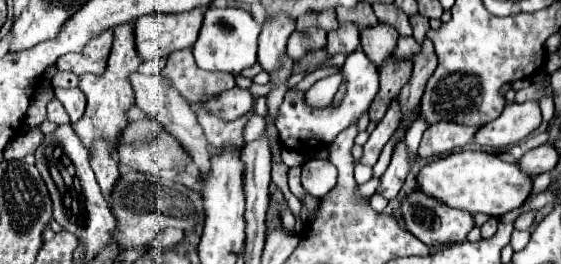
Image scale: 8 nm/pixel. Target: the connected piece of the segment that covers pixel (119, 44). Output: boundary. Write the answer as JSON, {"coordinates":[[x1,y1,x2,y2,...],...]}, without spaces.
{"coordinates":[[134,23,118,25,118,29,112,29,112,33,114,33,114,45,112,45,112,53,108,57,108,65,104,73,102,75,92,75,92,73,80,75,80,89,86,93,88,103,86,103,86,111,82,119,74,125,74,131,80,135,82,143,88,149,92,147,92,141,98,137,108,139,114,147,118,143,122,129,128,123,126,109,134,105,134,89,128,81,128,75,136,71,138,65,142,63,142,59,136,55,136,49,134,49]]}

